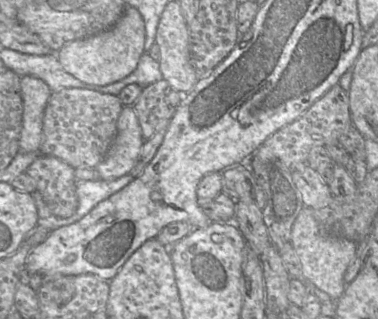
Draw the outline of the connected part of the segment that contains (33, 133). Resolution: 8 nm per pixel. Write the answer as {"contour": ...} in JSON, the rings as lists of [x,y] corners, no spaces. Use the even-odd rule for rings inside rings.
{"contour":[[[29,75],[21,76],[20,86],[23,116],[19,152],[40,151],[44,113],[52,91],[43,80]]]}

